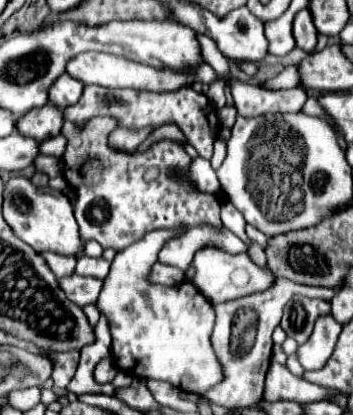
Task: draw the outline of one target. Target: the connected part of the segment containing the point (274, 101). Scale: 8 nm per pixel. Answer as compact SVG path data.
M231 75L227 77L227 83L231 85L231 93L237 101L239 115L261 115L267 111L293 113L293 111L301 111L301 107L307 101L307 93L301 87L267 91L259 85L243 83Z

